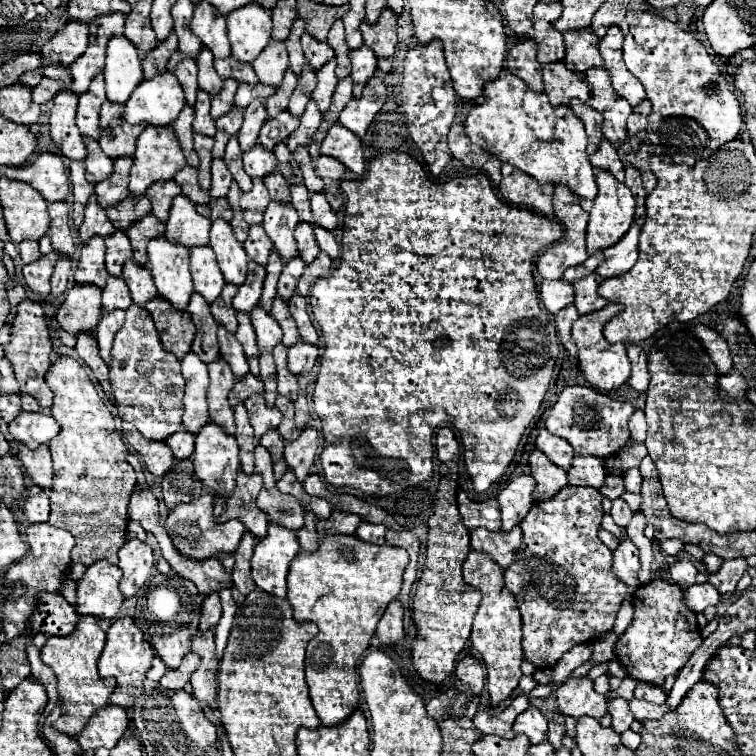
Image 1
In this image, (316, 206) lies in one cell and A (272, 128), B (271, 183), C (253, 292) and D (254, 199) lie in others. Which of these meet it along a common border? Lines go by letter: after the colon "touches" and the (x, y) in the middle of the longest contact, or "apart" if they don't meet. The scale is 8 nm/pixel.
A: apart
B: apart
C: apart
D: apart

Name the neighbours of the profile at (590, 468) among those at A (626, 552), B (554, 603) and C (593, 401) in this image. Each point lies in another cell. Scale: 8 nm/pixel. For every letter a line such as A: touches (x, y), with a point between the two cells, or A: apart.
A: apart
B: touches (583, 485)
C: touches (590, 455)

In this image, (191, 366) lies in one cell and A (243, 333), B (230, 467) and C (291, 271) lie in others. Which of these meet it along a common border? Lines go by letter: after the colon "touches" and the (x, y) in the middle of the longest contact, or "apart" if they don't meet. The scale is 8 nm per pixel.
A: apart
B: touches (201, 428)
C: apart

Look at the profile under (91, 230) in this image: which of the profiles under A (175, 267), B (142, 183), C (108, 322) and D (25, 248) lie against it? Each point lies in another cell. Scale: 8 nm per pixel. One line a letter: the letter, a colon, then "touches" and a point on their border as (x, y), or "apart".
A: apart
B: apart
C: apart
D: apart

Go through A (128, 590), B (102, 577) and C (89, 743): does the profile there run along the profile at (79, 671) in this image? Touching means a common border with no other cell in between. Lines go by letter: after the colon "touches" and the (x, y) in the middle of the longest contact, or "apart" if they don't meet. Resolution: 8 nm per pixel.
A: apart
B: touches (90, 616)
C: touches (89, 718)

